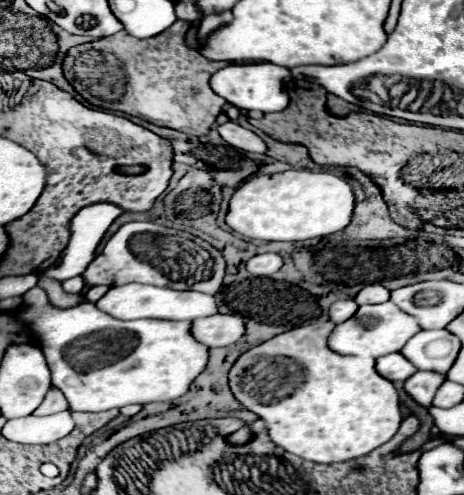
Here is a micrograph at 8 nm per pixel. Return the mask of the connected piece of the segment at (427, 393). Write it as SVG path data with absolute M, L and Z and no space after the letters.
M416 372L406 380L406 392L424 408L432 406L432 396L440 388L440 384L446 380L446 374L440 376L440 372Z

